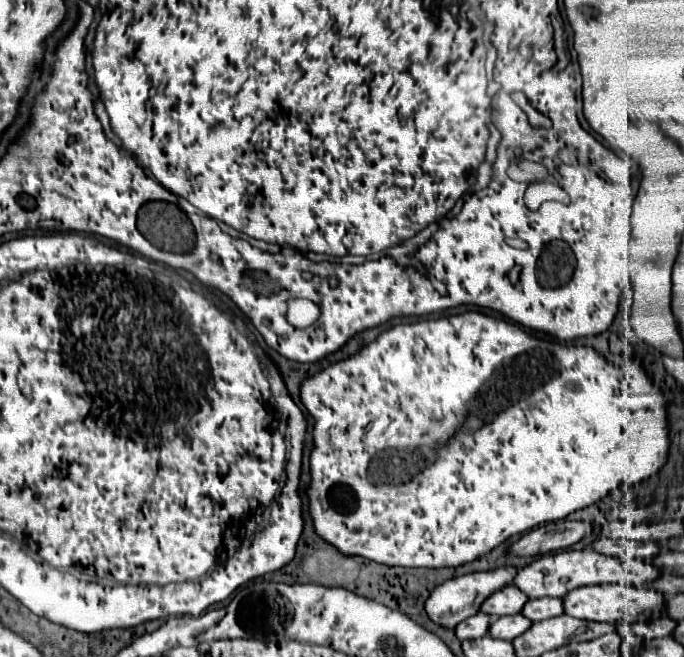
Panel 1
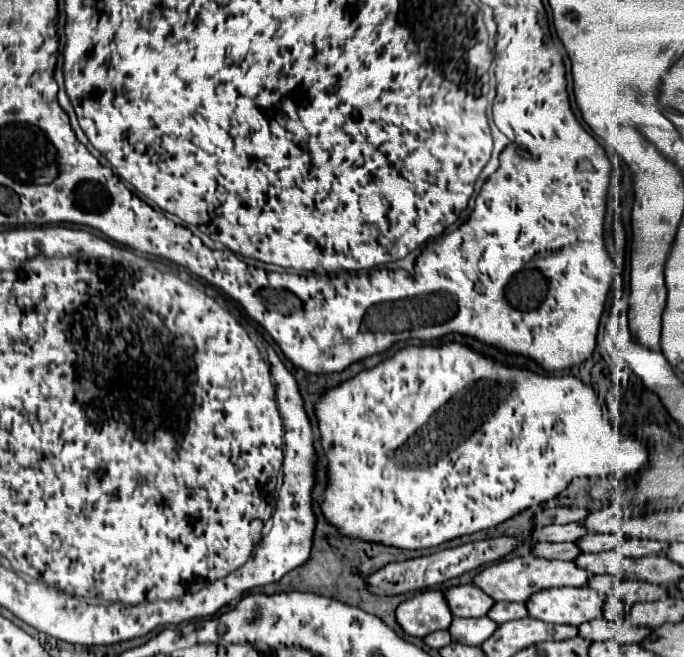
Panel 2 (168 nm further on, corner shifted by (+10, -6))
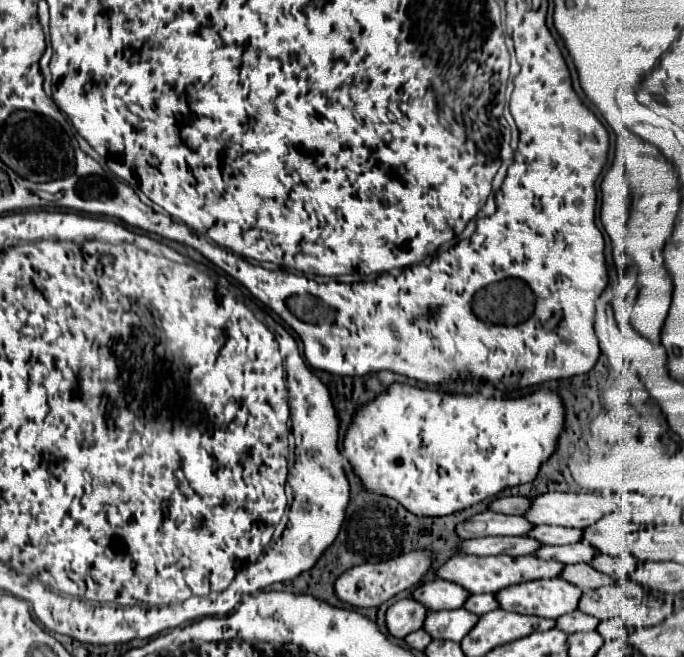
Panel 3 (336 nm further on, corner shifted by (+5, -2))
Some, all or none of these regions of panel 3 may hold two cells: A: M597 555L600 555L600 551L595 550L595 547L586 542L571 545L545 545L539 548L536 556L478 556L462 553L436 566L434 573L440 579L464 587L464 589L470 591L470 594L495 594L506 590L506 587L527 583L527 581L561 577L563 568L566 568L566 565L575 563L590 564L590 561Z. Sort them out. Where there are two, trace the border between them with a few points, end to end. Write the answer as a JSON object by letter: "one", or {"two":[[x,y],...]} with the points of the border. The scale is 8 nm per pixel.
{"A":{"two":[[536,556],[551,559],[566,564]]}}

